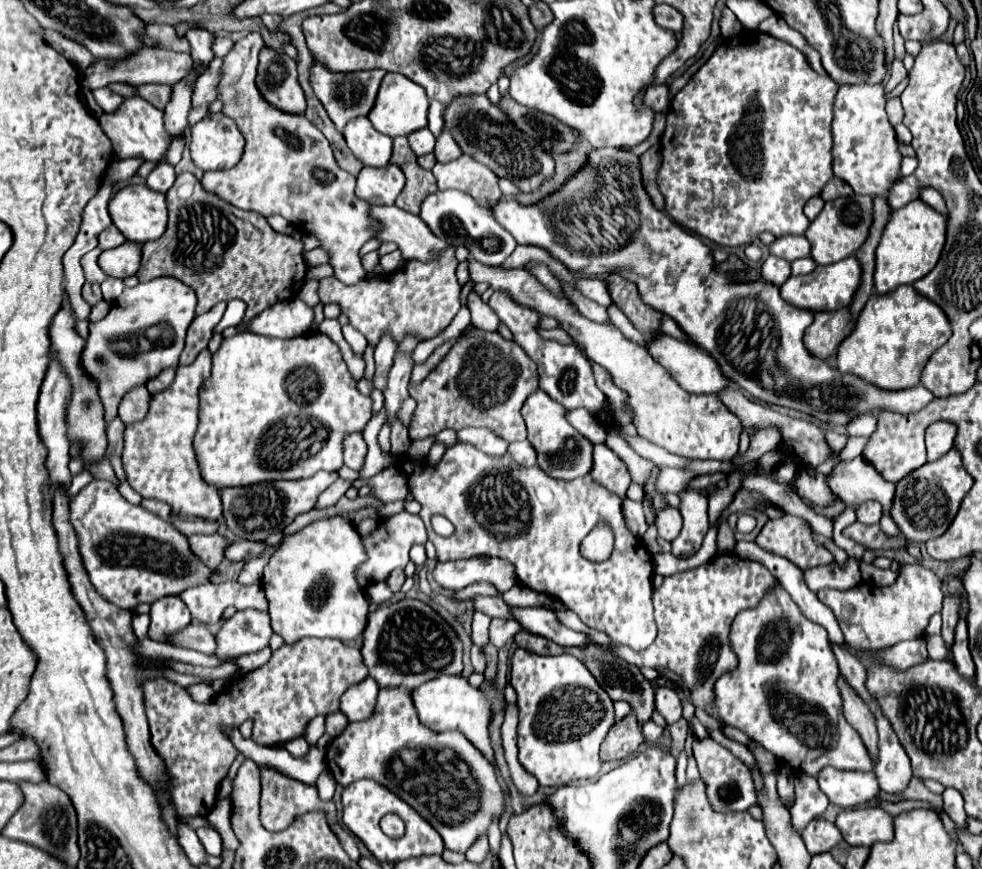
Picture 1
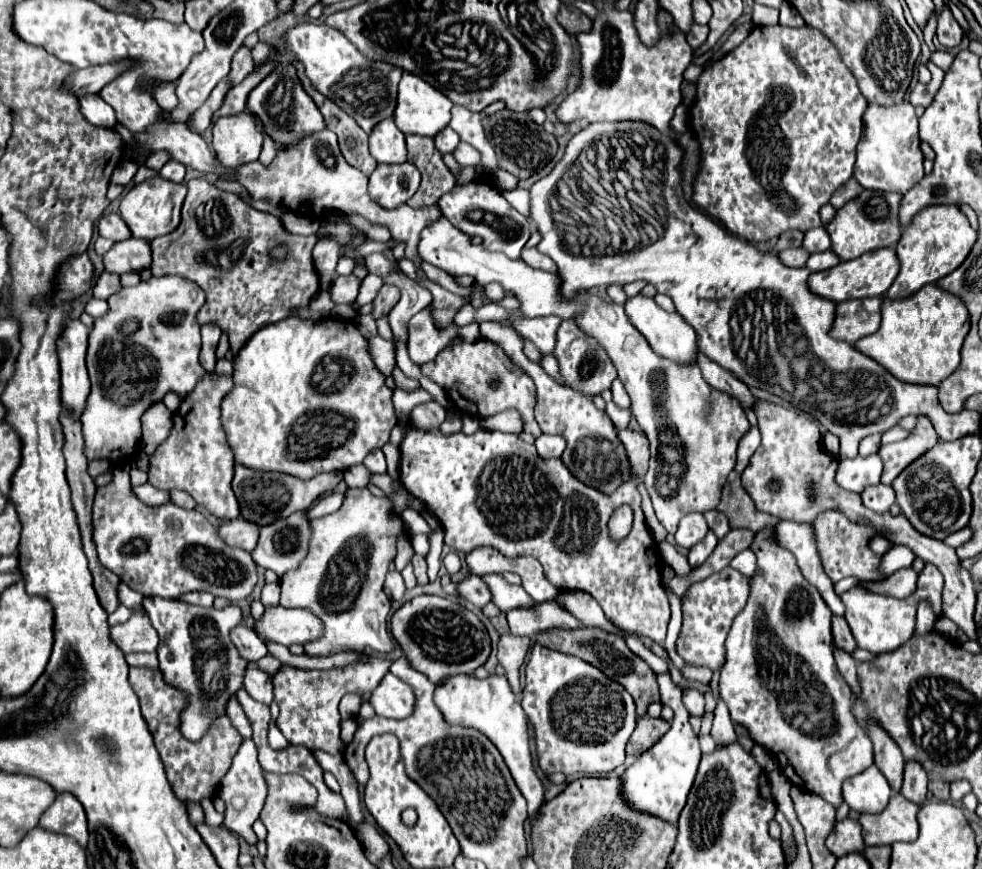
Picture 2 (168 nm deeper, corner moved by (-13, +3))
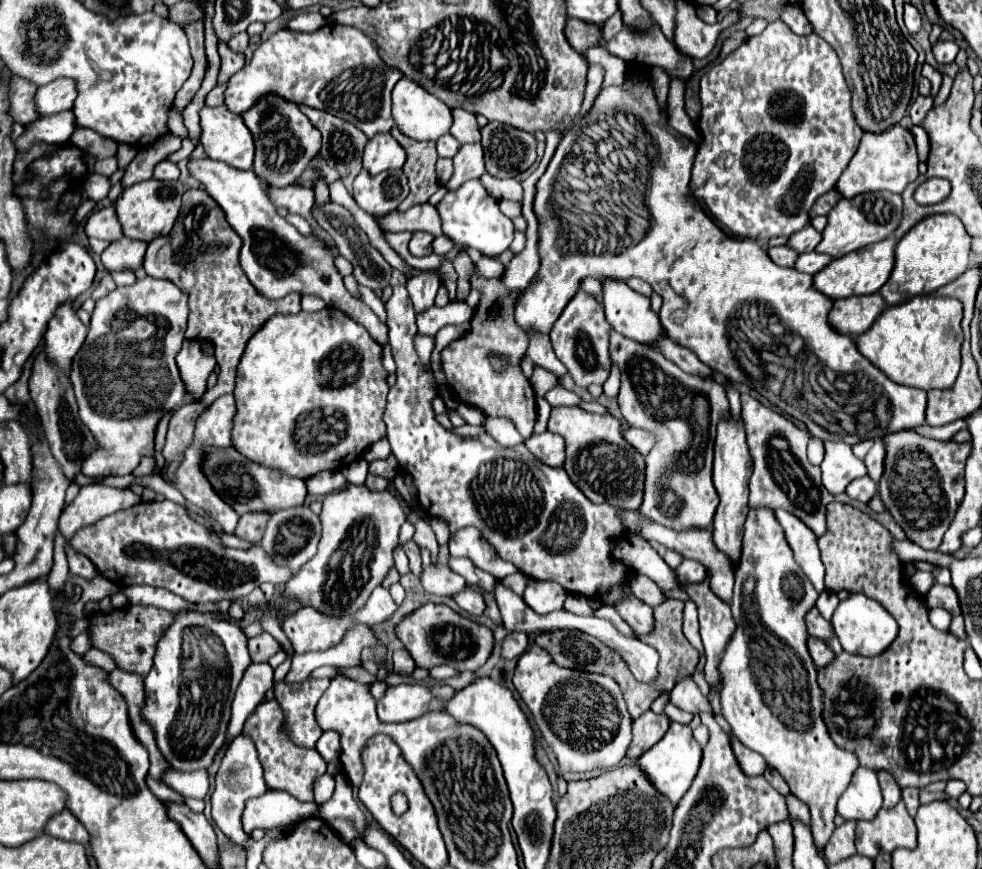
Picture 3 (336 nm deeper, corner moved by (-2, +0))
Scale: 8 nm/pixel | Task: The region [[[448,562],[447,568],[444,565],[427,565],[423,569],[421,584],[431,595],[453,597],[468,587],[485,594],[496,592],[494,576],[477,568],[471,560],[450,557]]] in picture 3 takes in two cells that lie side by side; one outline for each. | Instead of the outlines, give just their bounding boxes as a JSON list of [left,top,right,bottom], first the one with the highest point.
[[448,557,496,594],[420,565,468,597]]

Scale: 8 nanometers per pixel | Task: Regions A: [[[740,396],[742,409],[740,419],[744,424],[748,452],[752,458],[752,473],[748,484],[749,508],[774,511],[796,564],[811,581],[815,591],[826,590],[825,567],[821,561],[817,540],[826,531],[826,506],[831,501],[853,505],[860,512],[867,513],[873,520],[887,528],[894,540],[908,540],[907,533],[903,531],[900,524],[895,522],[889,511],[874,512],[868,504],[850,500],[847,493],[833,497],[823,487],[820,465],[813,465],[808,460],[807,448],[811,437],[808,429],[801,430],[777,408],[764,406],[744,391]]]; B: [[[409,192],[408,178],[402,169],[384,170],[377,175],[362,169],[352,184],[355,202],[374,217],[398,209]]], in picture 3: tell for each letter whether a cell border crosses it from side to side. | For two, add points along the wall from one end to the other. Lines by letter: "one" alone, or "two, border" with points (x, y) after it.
A: two, border (774, 511), (778, 508), (789, 511), (818, 536)
B: one

